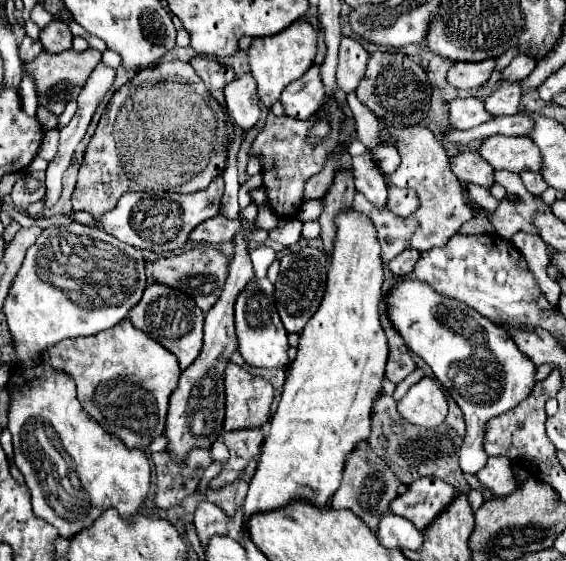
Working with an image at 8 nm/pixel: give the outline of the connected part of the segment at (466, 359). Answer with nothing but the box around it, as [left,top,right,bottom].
[385,278,535,474]

